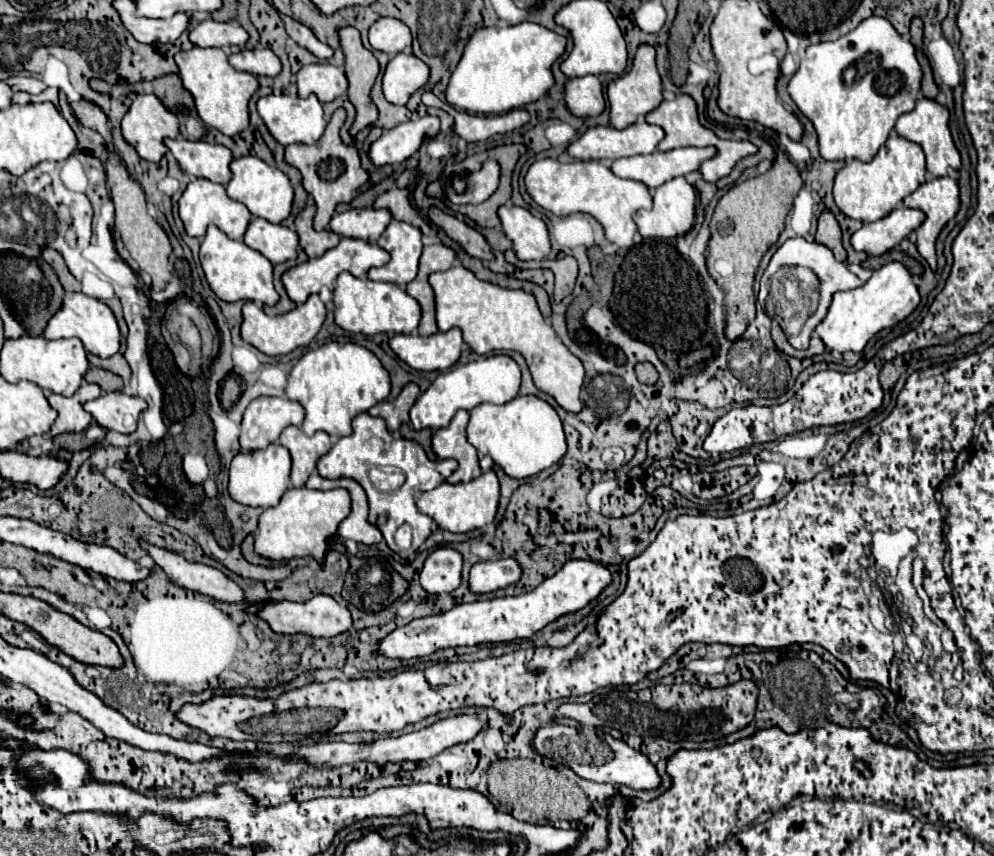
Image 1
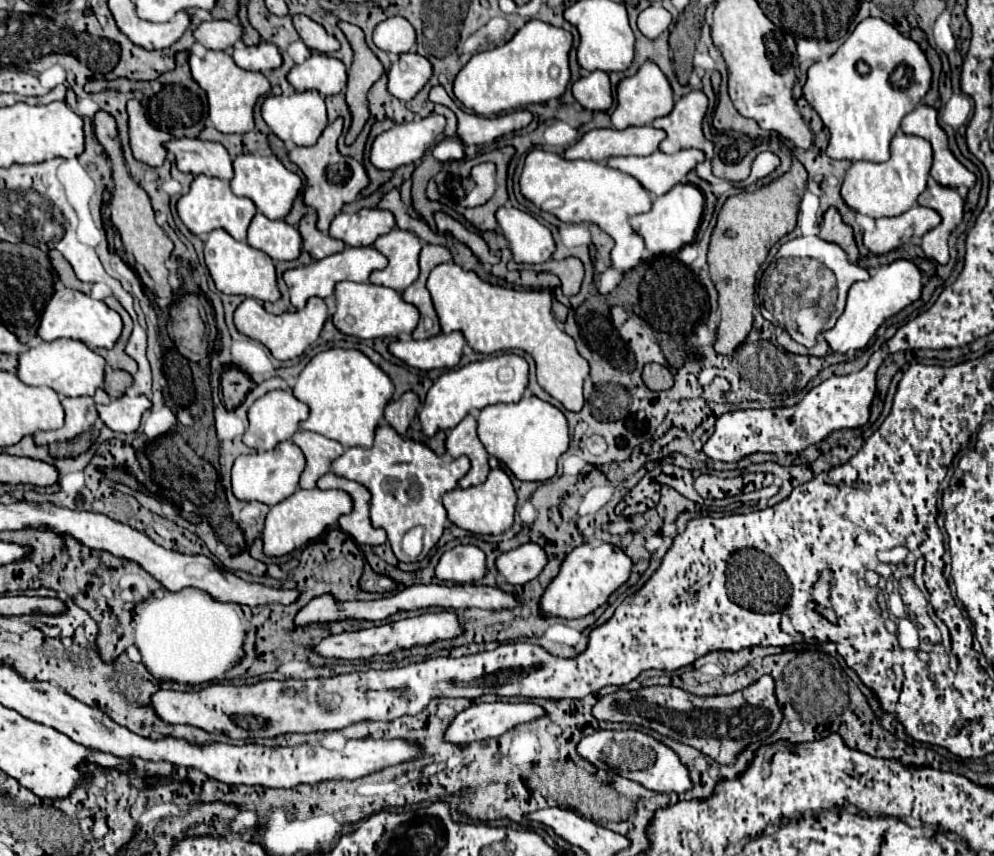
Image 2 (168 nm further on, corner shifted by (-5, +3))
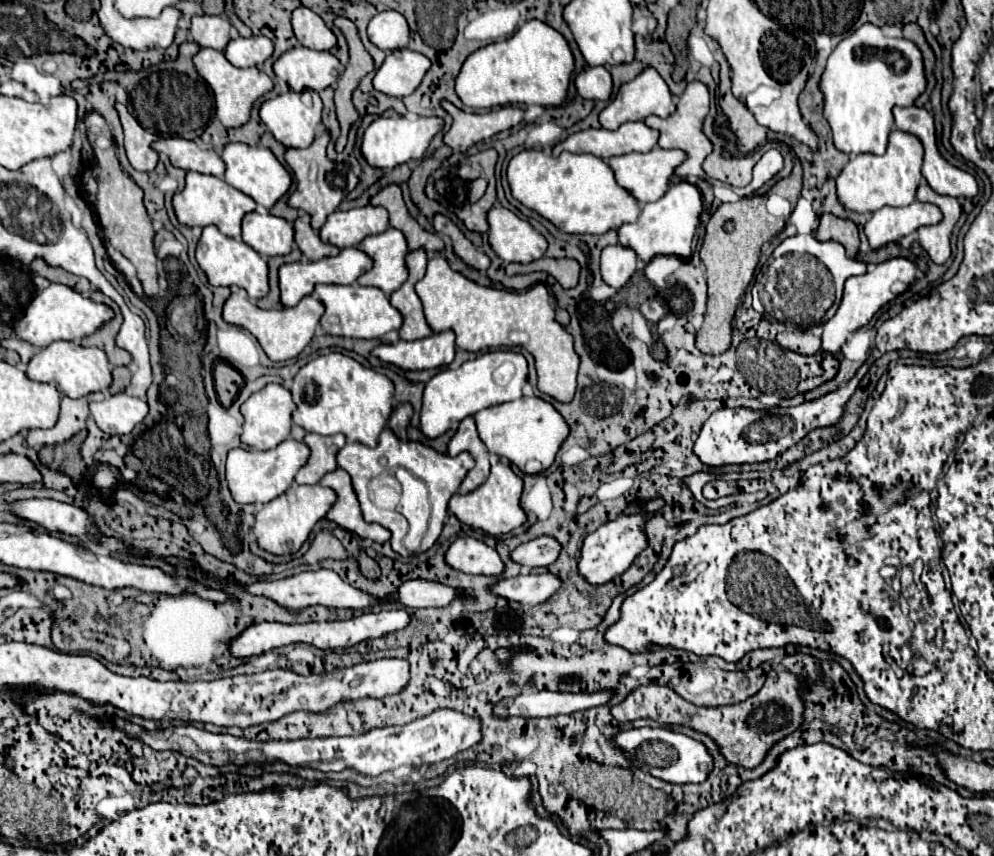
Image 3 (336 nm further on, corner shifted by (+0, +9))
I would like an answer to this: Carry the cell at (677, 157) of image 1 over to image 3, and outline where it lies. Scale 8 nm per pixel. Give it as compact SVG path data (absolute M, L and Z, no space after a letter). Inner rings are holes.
M658 145L652 147L648 153L628 153L620 157L612 157L608 165L614 171L616 183L626 189L638 203L650 203L660 199L668 191L668 179L674 173L674 169L686 159L686 153L680 149L660 149Z

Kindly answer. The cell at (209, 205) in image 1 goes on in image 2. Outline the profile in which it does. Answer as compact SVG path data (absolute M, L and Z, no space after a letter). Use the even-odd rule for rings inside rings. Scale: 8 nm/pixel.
M197 175L191 183L191 191L187 195L183 195L177 203L177 213L191 233L201 235L201 233L209 233L209 231L221 227L221 229L229 231L237 241L247 239L247 227L249 227L255 211L257 209L255 209L253 201L233 195L227 181L207 177L207 175Z

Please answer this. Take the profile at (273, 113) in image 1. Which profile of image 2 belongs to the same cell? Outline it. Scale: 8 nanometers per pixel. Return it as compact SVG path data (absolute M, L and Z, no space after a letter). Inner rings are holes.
M303 91L303 93L293 93L293 95L279 95L279 97L267 97L261 105L261 113L269 129L281 139L281 141L291 141L295 145L315 145L319 135L327 127L327 109L325 101L317 91Z

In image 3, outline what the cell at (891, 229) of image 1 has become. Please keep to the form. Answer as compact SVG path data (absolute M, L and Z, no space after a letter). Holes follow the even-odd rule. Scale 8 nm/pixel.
M914 201L906 207L882 207L874 211L864 227L864 233L870 241L870 247L880 249L914 233L918 227L938 225L940 221L942 213L936 205Z

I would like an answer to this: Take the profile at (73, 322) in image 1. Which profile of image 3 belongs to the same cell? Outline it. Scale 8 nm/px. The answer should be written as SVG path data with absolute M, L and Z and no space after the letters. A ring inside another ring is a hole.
M50 283L48 289L44 289L38 297L34 297L28 307L24 309L24 315L12 325L14 335L22 341L28 341L36 349L48 347L52 341L72 341L80 343L82 337L92 335L102 323L110 321L114 317L112 309L100 303L94 303L88 297L82 297L74 289L60 285L60 283Z

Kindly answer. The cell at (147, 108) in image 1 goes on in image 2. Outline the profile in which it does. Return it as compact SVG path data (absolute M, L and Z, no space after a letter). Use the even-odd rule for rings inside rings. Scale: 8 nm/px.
M137 99L127 103L127 114L129 139L135 159L151 167L163 165L167 155L163 143L169 141L171 135L167 131L157 131L157 127L145 119L145 113L141 111L141 103Z

